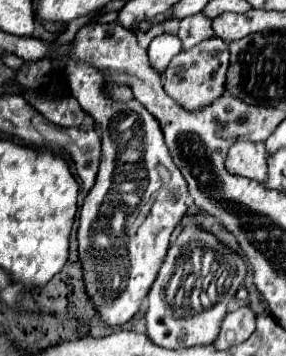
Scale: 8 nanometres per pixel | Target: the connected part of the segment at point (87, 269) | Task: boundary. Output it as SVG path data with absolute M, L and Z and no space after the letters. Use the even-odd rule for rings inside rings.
M67 61L65 77L73 97L79 101L83 111L89 113L99 123L99 129L101 129L103 159L101 159L95 187L85 197L79 213L79 229L77 229L79 249L77 251L79 251L85 291L91 303L95 305L95 311L101 323L107 327L117 327L117 325L125 325L139 311L141 301L147 297L169 249L169 237L171 237L171 231L175 229L173 217L187 215L189 191L181 171L175 167L169 155L159 123L155 123L155 117L143 105L139 105L139 101L127 101L127 103L111 101L103 93L105 83L99 71L95 71L93 67L85 63ZM159 167L167 169L167 179L161 177Z

